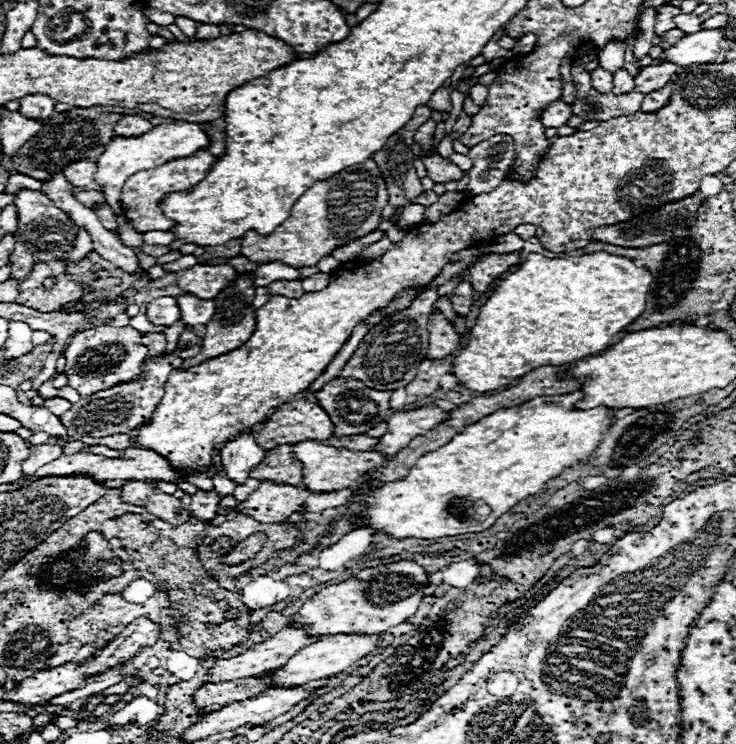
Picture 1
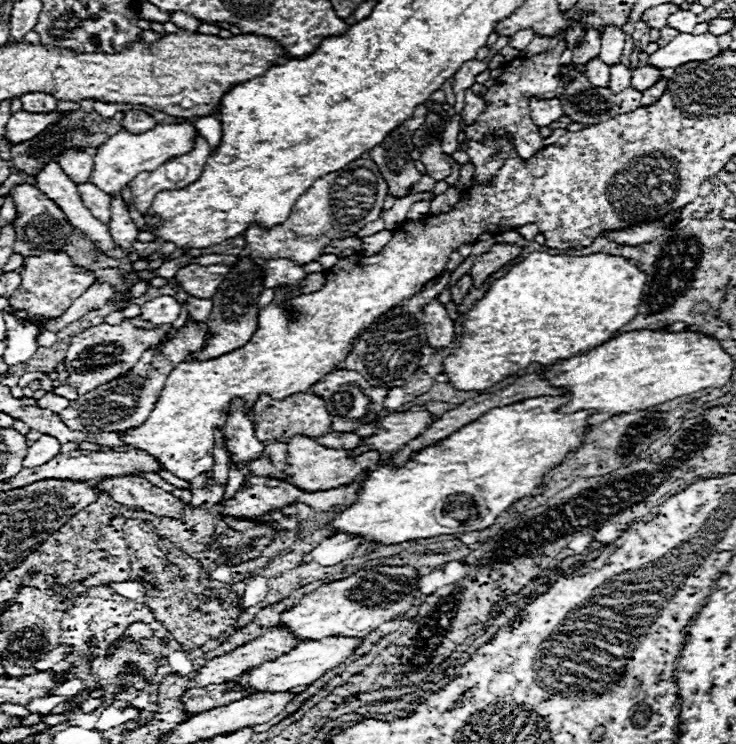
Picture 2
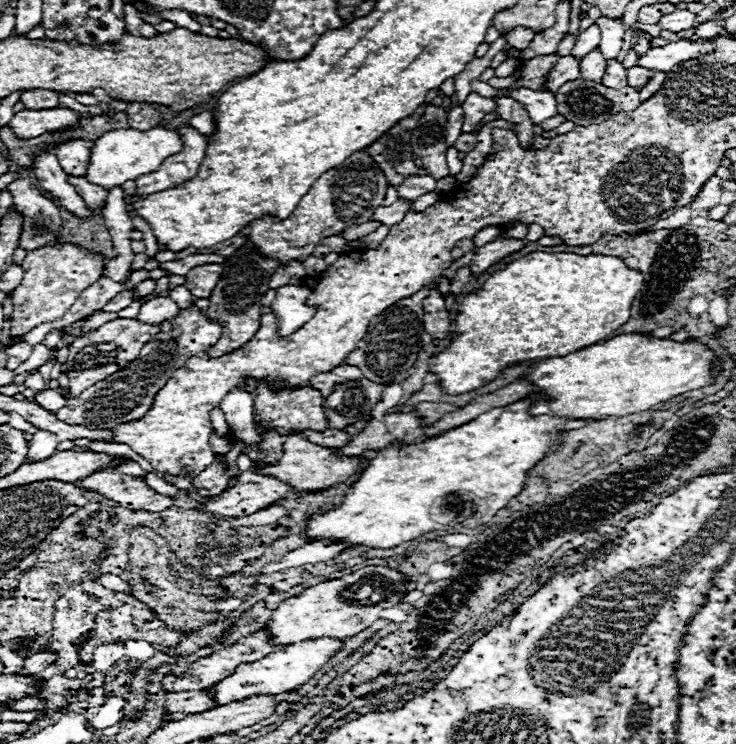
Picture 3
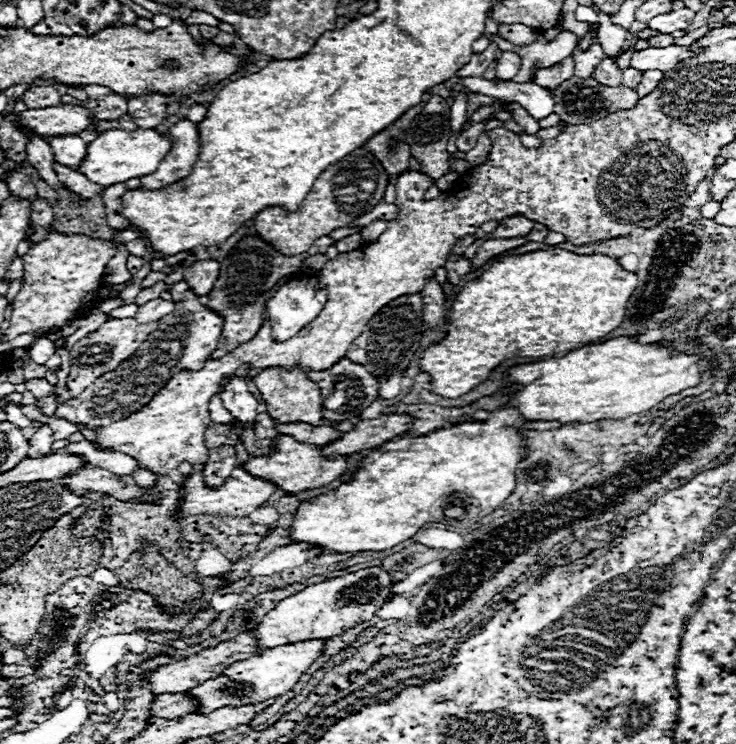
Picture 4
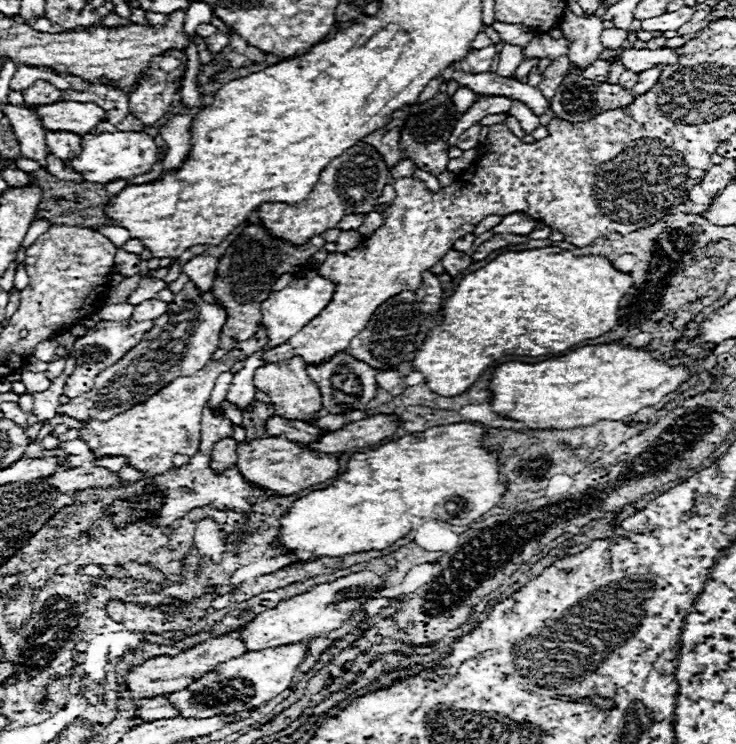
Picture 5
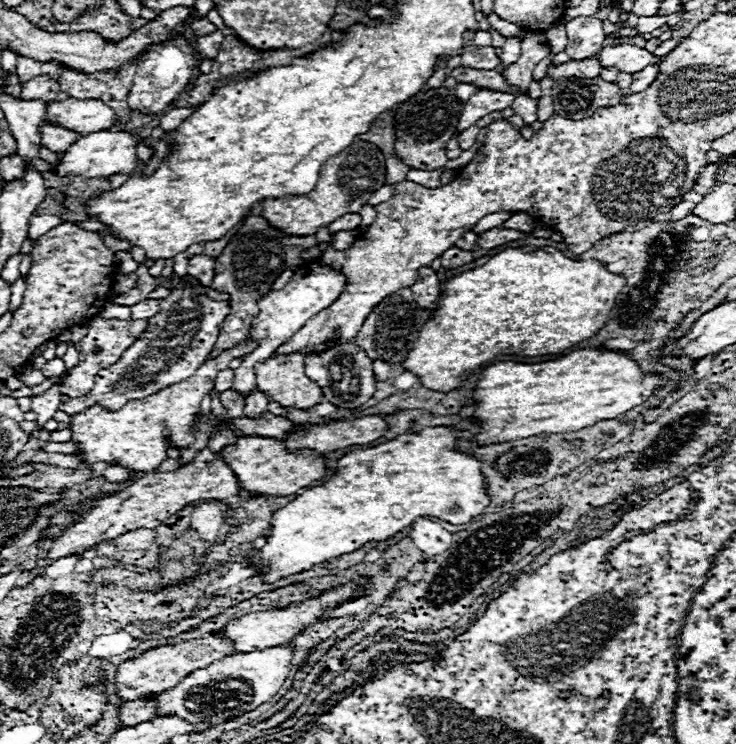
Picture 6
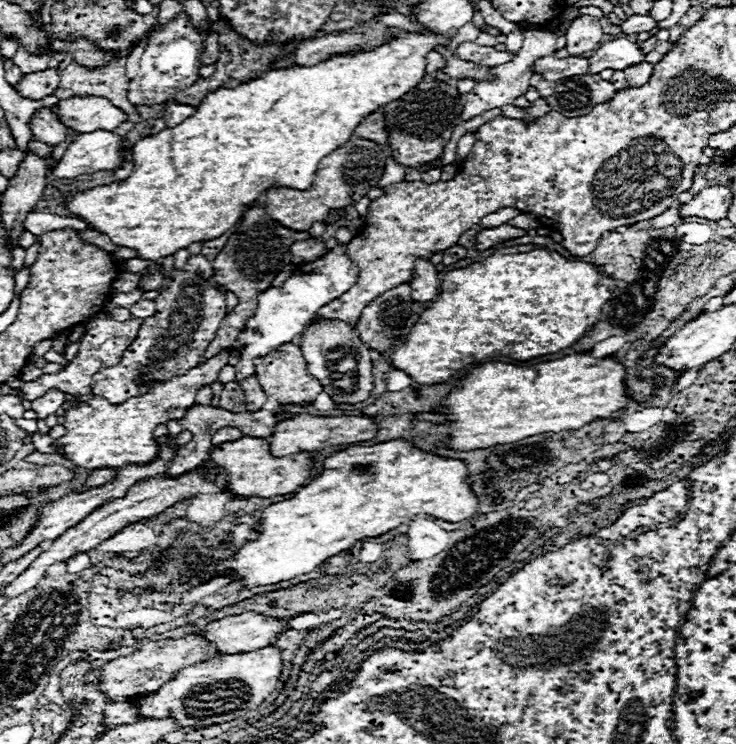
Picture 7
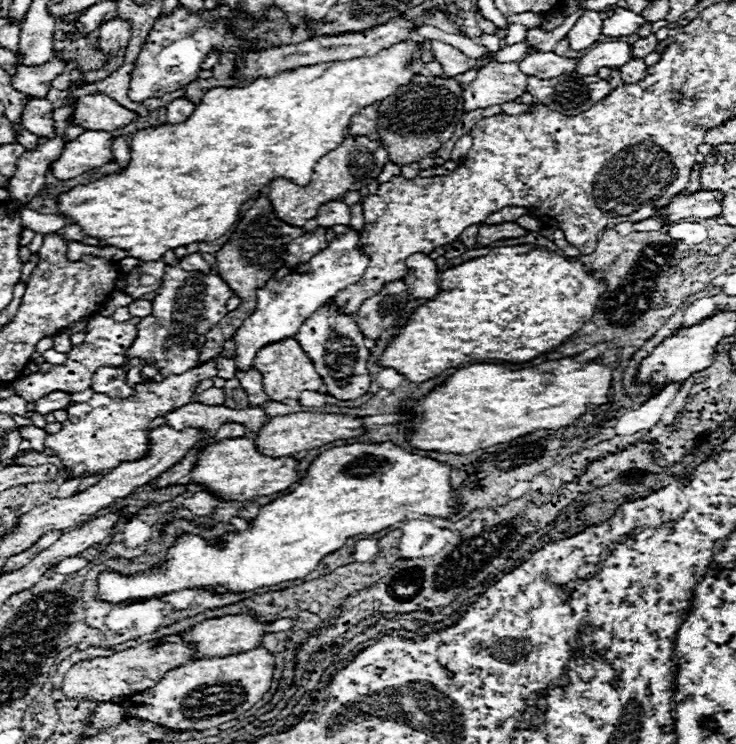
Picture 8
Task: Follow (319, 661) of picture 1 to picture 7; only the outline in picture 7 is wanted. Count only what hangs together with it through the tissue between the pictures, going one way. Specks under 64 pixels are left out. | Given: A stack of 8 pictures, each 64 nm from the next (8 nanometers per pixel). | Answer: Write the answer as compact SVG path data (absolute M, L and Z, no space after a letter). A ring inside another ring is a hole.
M260 648L254 652L242 654L224 654L214 656L208 662L192 664L182 668L174 680L160 686L156 692L136 698L140 704L138 712L144 718L164 718L172 716L180 726L212 726L236 720L244 716L248 710L254 710L262 704L270 692L274 692L278 684L278 676L282 670L282 656L278 648Z

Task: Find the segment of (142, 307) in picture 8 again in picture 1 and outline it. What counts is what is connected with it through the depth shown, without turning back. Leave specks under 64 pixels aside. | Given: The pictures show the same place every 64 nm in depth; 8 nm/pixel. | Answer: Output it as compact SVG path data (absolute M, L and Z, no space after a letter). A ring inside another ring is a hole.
M162 296L146 304L146 316L156 326L172 326L180 318L180 308L172 296Z

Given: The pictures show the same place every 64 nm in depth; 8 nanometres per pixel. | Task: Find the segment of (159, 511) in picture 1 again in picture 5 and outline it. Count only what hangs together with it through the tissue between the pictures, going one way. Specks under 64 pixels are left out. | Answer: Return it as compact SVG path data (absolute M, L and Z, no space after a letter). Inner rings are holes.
M86 466L86 468L70 468L70 470L56 470L52 476L44 478L50 486L54 486L58 492L68 492L74 494L76 490L82 488L92 488L92 486L116 486L122 484L122 480L108 472L106 468L98 466Z

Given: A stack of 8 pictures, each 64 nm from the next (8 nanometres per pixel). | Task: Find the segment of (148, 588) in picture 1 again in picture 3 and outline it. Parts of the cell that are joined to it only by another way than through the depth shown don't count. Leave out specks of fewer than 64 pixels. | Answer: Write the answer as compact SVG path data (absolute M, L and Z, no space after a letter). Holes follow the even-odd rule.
M102 574L96 582L100 582L104 588L110 588L110 590L122 590L122 592L128 592L128 584L126 584L122 578L114 576L114 574Z

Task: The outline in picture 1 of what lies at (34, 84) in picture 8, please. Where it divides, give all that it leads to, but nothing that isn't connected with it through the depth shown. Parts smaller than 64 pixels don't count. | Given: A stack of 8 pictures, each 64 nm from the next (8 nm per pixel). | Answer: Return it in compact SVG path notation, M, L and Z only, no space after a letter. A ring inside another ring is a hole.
M24 96L24 100L20 100L20 114L28 118L46 120L54 114L54 104L56 102L48 96Z

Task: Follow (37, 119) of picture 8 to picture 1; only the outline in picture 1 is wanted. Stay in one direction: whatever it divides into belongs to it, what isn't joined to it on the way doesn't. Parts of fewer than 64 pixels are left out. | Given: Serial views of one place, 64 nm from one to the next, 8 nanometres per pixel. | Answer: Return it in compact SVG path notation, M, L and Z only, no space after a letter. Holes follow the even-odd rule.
M78 160L68 164L68 168L64 168L68 182L72 182L72 186L76 188L94 188L96 186L94 172L96 172L96 164L92 160Z

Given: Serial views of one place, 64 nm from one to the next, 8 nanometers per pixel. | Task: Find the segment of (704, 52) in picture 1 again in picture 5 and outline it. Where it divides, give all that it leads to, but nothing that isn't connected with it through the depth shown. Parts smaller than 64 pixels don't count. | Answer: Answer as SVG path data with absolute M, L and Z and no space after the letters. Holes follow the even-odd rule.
M622 48L618 54L614 54L610 60L620 60L626 70L632 72L644 72L648 68L662 68L666 64L676 64L676 52L670 48L660 48L660 50L638 50L638 48Z

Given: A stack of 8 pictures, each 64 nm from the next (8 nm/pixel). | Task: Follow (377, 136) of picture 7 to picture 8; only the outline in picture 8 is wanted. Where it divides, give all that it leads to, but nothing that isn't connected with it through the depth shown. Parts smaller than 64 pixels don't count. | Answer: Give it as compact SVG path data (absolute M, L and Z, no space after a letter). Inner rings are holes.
M362 108L356 116L352 116L352 124L348 126L348 134L352 136L370 136L376 134L376 108Z

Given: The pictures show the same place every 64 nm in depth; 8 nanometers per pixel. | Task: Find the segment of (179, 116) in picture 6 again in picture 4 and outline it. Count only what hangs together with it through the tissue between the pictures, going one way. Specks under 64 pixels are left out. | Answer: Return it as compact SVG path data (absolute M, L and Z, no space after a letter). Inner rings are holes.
M188 118L178 120L172 124L166 134L168 140L172 140L172 152L164 156L160 162L160 168L148 176L142 178L142 188L154 190L154 188L164 188L184 176L190 174L192 164L196 162L198 156L198 132L194 122Z

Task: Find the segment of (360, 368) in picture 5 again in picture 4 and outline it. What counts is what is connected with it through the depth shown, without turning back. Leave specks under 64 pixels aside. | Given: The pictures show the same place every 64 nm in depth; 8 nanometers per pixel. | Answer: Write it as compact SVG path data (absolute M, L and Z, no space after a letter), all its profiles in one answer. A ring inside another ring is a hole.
M348 358L338 360L336 364L332 364L332 368L326 368L324 372L308 372L308 378L312 378L320 386L324 398L328 398L332 392L336 392L338 384L344 382L344 390L350 398L348 410L324 412L324 416L332 422L350 418L352 414L370 406L378 398L378 388L380 388L378 380L372 378L372 374L362 364L352 364L352 360L348 360Z

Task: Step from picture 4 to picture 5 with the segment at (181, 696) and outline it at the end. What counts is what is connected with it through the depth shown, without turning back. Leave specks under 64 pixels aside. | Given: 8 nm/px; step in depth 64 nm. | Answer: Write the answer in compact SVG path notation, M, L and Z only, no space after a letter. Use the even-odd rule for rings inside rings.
M164 696L156 698L144 698L136 704L136 718L140 720L160 720L168 716L178 716L180 712L170 706L170 702Z

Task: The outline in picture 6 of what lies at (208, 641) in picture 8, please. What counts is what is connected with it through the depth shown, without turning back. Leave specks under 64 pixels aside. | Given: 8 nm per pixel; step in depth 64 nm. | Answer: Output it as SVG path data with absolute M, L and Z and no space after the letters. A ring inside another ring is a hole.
M350 582L346 586L336 586L336 590L328 590L324 596L316 598L316 600L308 600L300 606L288 606L282 610L272 610L272 612L252 612L246 614L238 620L230 620L226 622L226 626L222 630L218 630L220 636L230 638L234 642L236 652L254 652L254 650L264 650L264 648L272 648L272 646L282 646L288 644L294 634L298 634L300 630L304 630L306 626L316 624L316 618L322 616L326 610L334 610L340 606L340 602L348 602L350 600L350 592L352 588L358 586L358 582Z

